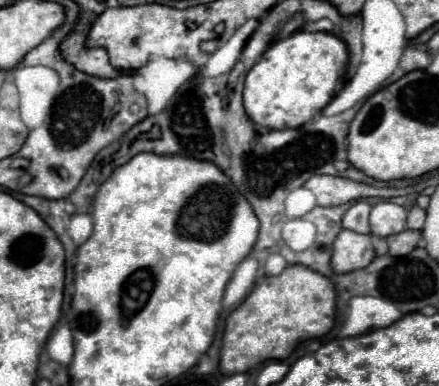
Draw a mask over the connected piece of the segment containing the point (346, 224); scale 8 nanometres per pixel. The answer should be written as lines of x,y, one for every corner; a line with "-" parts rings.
356,202
352,208
342,218
342,228
352,230
356,234
368,234
368,214
370,214
370,204
368,202

